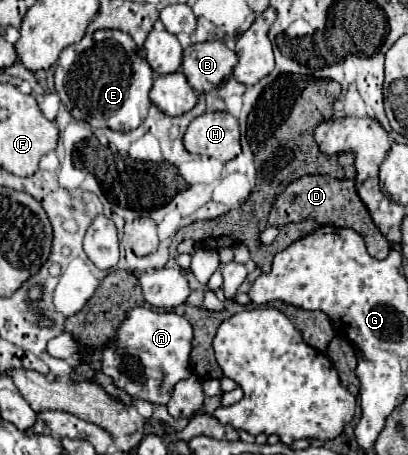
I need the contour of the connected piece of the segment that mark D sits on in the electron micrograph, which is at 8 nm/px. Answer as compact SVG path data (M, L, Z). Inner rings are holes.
M315 174L315 176L303 176L295 182L291 182L277 196L277 200L271 208L269 224L271 226L285 226L287 222L301 222L305 218L311 218L319 224L331 224L331 226L351 228L351 230L359 232L363 236L365 244L367 244L367 252L377 260L383 260L391 252L389 240L379 232L379 228L375 226L367 206L357 196L353 180L337 180L337 178L331 178L331 176Z

